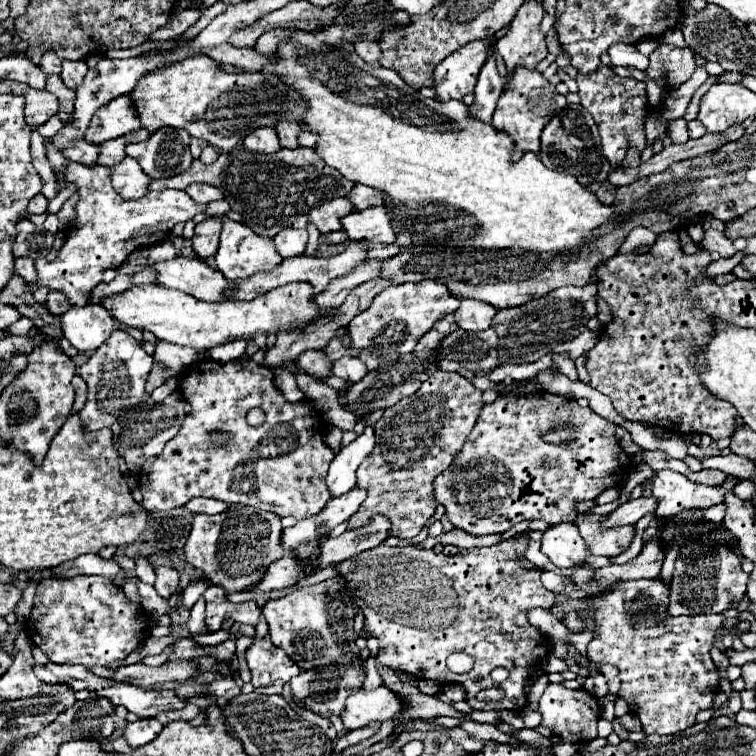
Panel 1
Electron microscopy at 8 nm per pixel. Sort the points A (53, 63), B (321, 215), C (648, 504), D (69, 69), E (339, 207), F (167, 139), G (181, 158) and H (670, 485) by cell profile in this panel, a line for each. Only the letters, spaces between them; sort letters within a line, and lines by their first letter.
A
B E
C
D
F G
H

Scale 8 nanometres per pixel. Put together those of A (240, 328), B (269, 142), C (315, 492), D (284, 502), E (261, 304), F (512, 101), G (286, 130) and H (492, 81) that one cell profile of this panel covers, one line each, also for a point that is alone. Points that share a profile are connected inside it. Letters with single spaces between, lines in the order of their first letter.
A E
B
C D
F
G
H

